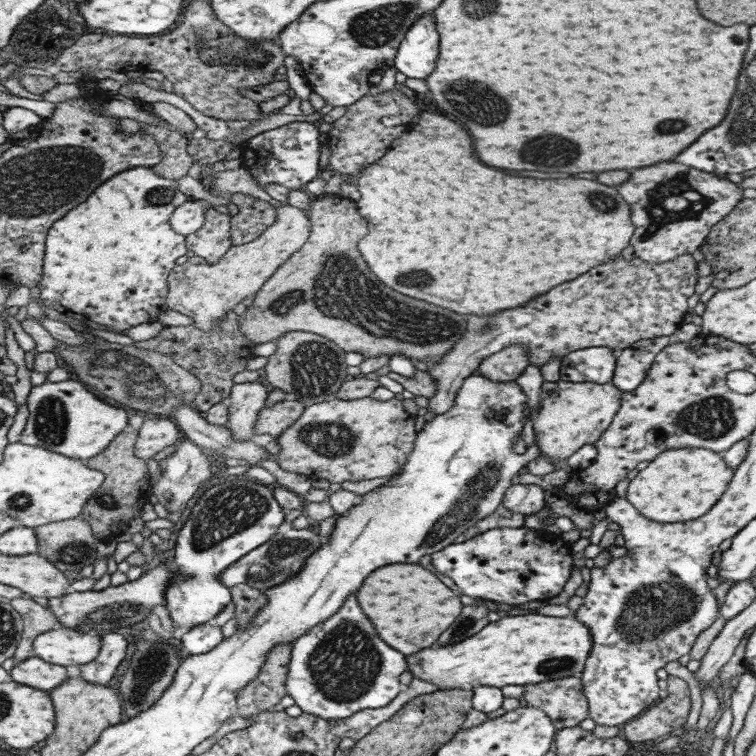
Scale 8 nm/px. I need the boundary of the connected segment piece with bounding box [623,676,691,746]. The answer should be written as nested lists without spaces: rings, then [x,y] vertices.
[[[667,676],[666,691],[667,696],[660,699],[655,706],[643,712],[639,717],[635,717],[634,720],[623,723],[623,734],[625,735],[625,740],[629,744],[634,743],[637,746],[642,746],[662,739],[665,736],[676,735],[680,732],[682,723],[685,722],[685,718],[687,718],[687,714],[691,707],[689,689],[681,678]]]

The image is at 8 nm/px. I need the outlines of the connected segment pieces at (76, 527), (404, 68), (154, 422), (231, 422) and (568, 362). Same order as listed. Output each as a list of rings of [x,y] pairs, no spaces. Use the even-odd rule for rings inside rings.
[[[78,517],[43,524],[33,528],[33,532],[37,539],[36,553],[49,560],[57,570],[61,572],[65,572],[65,570],[79,571],[83,566],[93,565],[95,548],[99,541],[94,538],[89,524],[82,518]]]
[[[423,14],[404,32],[394,56],[394,67],[406,78],[425,80],[435,68],[438,34],[432,14]]]
[[[144,416],[136,433],[133,454],[143,459],[153,458],[157,452],[175,445],[183,437],[174,421],[163,416]]]
[[[261,382],[234,384],[230,388],[227,403],[226,428],[233,440],[251,440],[257,412],[265,407],[269,388]]]
[[[605,346],[568,352],[560,357],[559,381],[609,383],[616,366],[616,354]]]

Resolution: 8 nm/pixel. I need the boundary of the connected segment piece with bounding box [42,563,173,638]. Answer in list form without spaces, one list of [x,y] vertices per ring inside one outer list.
[[[161,563],[137,579],[125,581],[118,586],[109,585],[100,591],[67,592],[63,596],[44,600],[42,603],[52,616],[57,618],[61,628],[71,628],[102,638],[109,632],[115,632],[119,627],[125,629],[134,623],[140,623],[146,618],[150,609],[159,605],[164,599],[169,579],[173,577],[173,571],[167,570],[167,567],[165,563]]]

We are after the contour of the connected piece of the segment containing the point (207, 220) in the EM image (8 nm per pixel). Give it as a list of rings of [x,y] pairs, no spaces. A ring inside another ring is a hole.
[[[213,206],[205,208],[203,224],[195,232],[184,236],[187,253],[213,264],[232,246],[229,242],[229,223],[232,215],[217,212]]]

